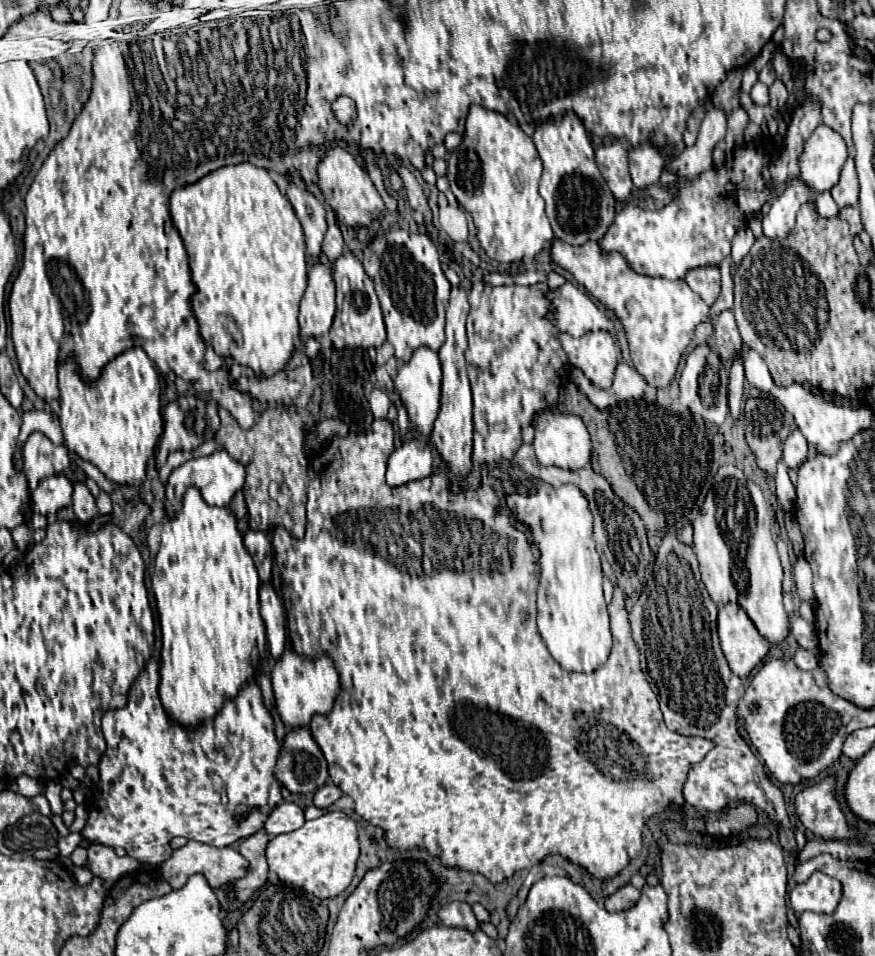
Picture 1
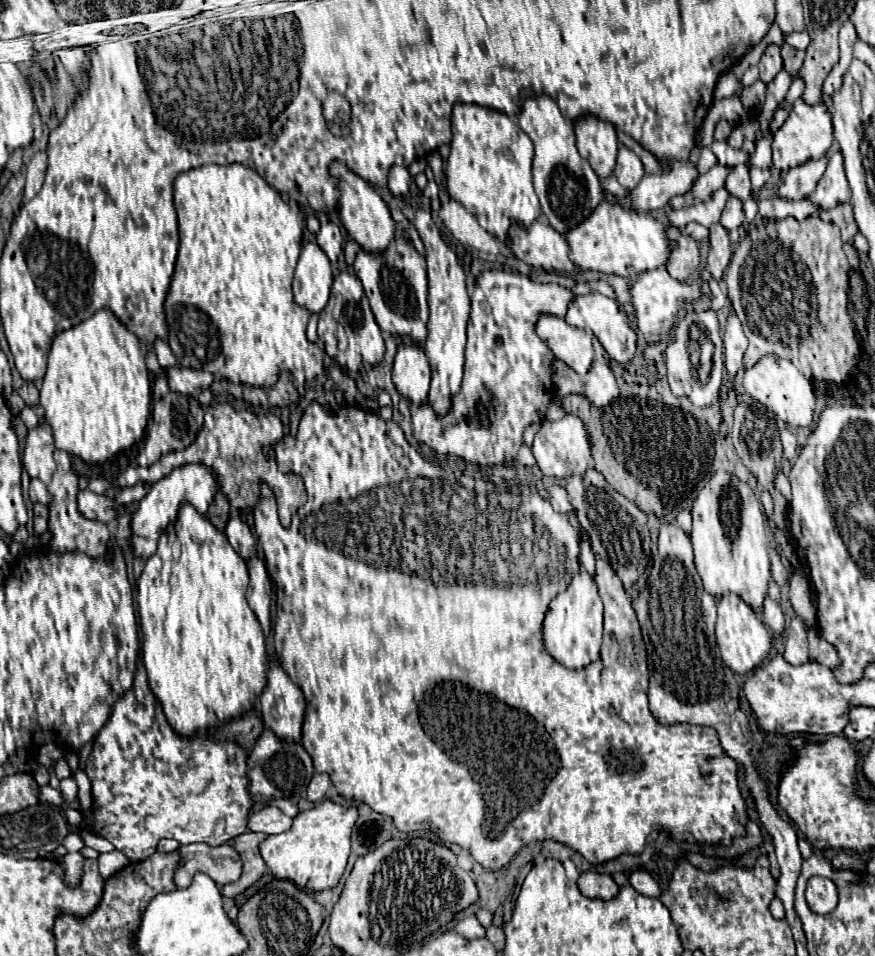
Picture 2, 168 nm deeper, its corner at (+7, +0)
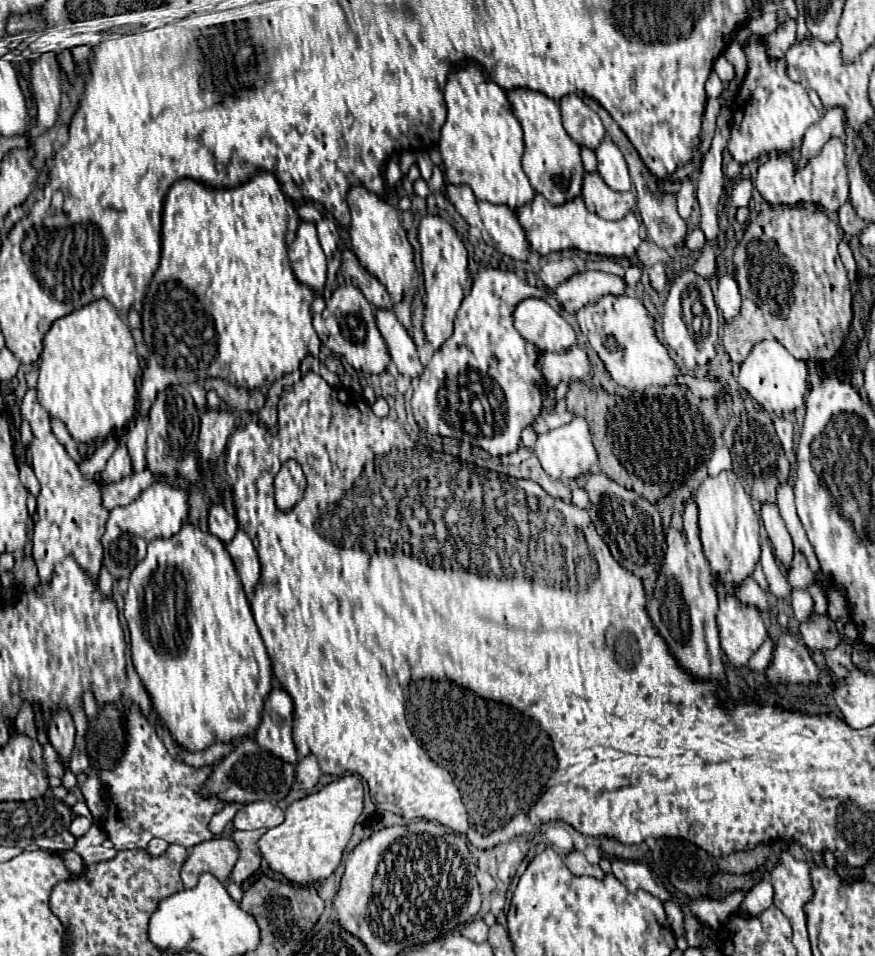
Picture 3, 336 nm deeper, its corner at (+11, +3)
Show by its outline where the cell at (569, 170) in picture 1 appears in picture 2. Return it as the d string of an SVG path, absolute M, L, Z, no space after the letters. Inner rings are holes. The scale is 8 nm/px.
M532 97L524 101L518 123L522 131L534 143L534 163L532 163L532 179L534 191L540 199L542 211L548 217L552 229L558 233L566 233L580 221L584 221L594 207L602 201L602 185L598 175L592 171L590 163L580 157L574 141L572 123L568 123L558 105L550 97Z

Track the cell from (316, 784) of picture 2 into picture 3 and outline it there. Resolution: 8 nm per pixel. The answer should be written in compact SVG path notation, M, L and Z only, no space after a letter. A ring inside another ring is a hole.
M310 754L308 758L302 758L298 764L296 764L296 784L298 788L302 790L312 790L316 784L318 784L318 778L320 778L320 766L318 766L318 760Z

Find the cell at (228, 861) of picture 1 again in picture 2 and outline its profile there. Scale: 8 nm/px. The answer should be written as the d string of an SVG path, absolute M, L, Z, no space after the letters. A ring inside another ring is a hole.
M192 843L180 847L182 855L182 867L176 871L176 887L184 889L192 883L194 873L202 871L210 875L218 887L224 887L226 883L232 883L242 873L240 855L232 845L218 845L212 847L208 843Z

